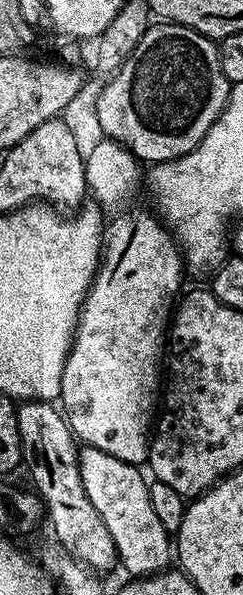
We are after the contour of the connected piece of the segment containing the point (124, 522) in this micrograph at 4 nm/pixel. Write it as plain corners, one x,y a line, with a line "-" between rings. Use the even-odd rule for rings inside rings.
86,446
79,448
79,470
81,482
85,482
85,494
89,494
89,502
97,506
101,522
105,522
105,526
109,526
109,534
113,534
121,568
131,572
127,574
135,578
154,576
156,572
164,571
170,565
167,563
173,560
173,540
161,526
149,502
148,477
143,477
136,465
121,462
121,458
105,454
105,450

